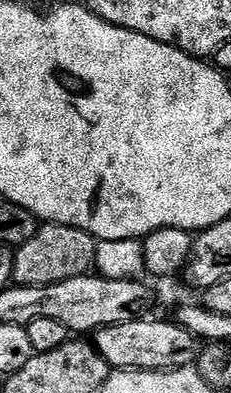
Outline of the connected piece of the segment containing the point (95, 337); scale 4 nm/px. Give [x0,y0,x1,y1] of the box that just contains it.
[91,316,199,371]

